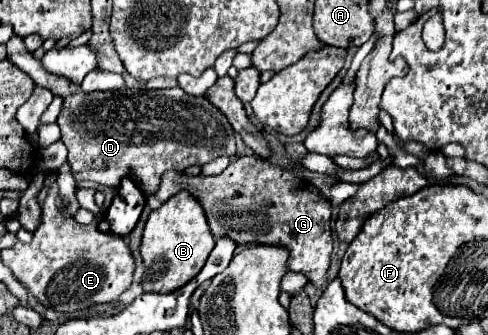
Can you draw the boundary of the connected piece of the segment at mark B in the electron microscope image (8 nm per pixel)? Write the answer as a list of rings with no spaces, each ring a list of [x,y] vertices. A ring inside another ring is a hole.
[[[180,190],[180,194],[172,196],[148,216],[140,246],[140,254],[146,264],[146,272],[142,276],[144,292],[170,292],[184,286],[202,270],[212,248],[214,236],[208,230],[202,202],[198,202],[198,198],[194,198],[186,190]]]

